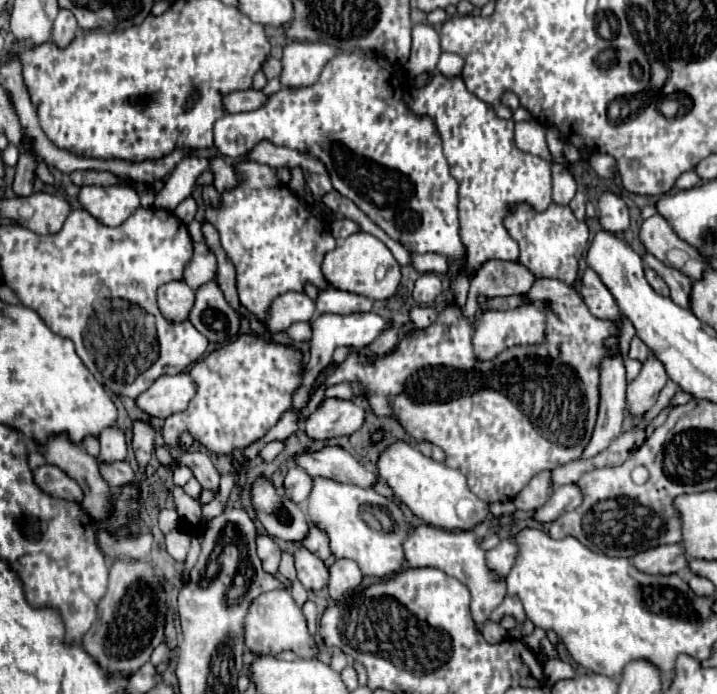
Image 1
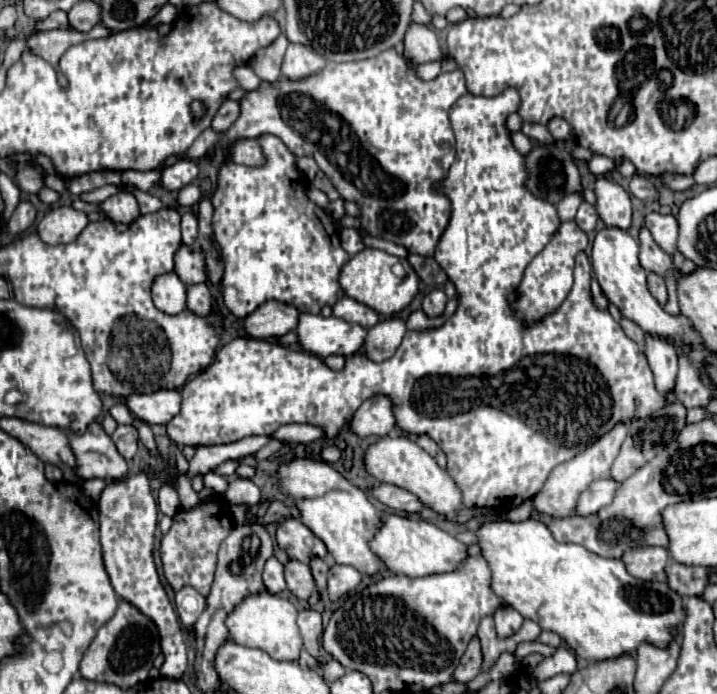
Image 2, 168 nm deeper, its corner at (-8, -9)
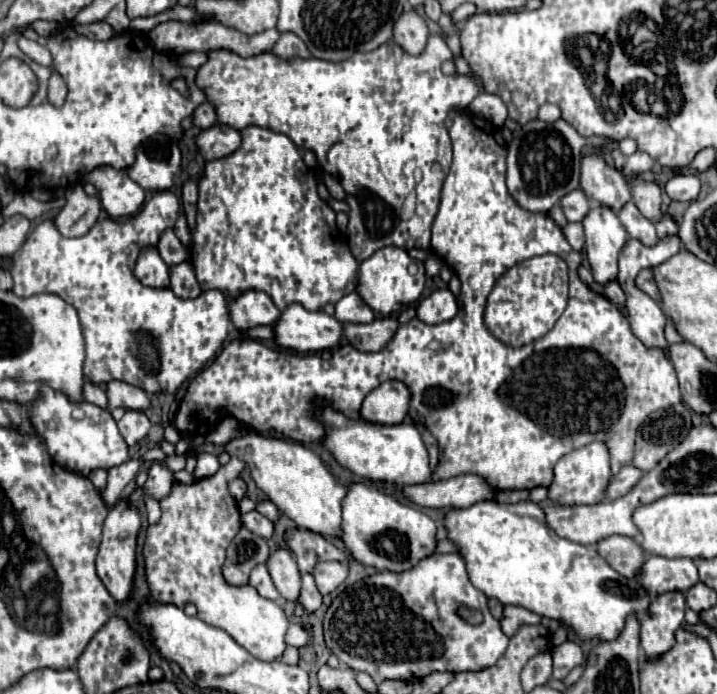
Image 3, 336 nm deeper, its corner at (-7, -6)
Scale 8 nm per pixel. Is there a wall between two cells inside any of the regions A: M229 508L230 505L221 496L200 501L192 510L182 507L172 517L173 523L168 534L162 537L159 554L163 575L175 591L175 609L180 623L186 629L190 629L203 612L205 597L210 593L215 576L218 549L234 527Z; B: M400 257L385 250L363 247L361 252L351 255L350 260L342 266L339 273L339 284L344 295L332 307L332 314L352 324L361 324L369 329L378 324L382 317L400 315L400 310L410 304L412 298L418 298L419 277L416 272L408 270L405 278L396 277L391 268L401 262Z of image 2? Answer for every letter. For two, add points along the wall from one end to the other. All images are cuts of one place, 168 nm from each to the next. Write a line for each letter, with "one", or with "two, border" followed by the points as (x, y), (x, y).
A: two, border (175, 591), (186, 584), (192, 585), (204, 597)
B: two, border (344, 295), (372, 307), (382, 316)

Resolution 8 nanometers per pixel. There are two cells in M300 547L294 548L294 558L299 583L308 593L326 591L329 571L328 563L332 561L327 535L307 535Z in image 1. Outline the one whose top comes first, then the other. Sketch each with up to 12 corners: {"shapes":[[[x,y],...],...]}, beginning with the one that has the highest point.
{"shapes":[[[307,535],[301,543],[322,562],[330,563],[327,535]],[[305,547],[294,548],[299,583],[326,591],[328,563]]]}

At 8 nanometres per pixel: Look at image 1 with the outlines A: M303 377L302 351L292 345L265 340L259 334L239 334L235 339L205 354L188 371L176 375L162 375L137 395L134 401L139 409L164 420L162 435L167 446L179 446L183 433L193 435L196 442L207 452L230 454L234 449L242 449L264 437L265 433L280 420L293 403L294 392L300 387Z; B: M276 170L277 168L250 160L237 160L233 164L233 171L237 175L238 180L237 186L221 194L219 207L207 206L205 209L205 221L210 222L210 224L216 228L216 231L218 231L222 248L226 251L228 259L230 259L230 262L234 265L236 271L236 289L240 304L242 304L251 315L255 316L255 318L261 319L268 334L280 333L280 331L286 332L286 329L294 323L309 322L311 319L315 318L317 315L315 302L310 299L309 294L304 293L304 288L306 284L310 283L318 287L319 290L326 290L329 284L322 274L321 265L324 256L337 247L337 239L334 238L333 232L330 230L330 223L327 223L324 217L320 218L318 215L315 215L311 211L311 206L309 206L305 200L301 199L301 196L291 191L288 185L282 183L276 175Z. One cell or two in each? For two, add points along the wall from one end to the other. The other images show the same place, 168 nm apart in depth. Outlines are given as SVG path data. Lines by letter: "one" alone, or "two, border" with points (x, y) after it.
A: two, border (188, 371), (187, 375), (195, 386), (193, 396), (184, 410), (173, 412), (163, 419)
B: two, border (303, 292), (289, 291), (280, 294), (269, 305), (262, 319)

